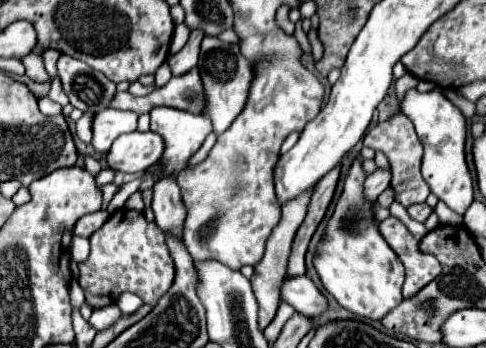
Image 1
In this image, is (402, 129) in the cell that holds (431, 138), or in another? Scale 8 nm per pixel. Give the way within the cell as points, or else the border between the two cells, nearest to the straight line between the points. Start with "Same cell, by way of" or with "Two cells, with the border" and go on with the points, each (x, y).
Two cells, with the border (399, 113), (405, 114), (412, 121), (416, 134), (423, 144), (421, 171), (424, 180), (430, 187), (431, 193)

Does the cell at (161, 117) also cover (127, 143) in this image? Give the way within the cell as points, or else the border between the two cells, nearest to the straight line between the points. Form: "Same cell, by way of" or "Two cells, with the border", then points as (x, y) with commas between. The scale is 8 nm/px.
Two cells, with the border (150, 129), (152, 130), (152, 132), (158, 134), (158, 136), (161, 136), (162, 140), (165, 142), (165, 150), (160, 160), (158, 160), (158, 163)

